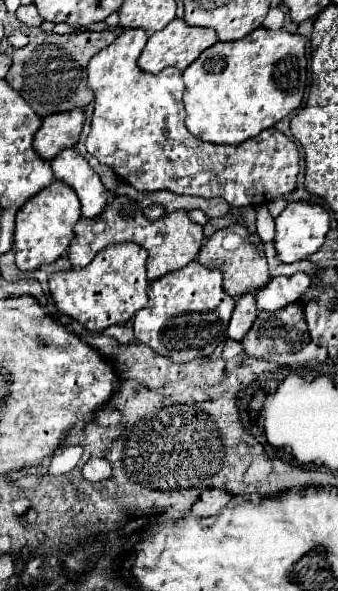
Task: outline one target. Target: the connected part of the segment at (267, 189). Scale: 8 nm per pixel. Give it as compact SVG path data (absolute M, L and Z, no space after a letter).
M127 28L123 34L105 50L95 54L87 66L87 84L95 92L95 112L91 122L91 132L87 136L87 152L95 156L101 164L113 168L113 172L133 188L141 192L169 190L175 194L189 194L201 198L221 196L231 206L259 206L269 204L293 192L299 172L299 150L293 140L289 140L279 130L265 130L255 138L239 146L219 146L207 144L189 134L185 128L185 108L183 94L185 84L181 72L175 68L165 68L159 74L147 74L137 66L137 60L147 44L147 32Z

